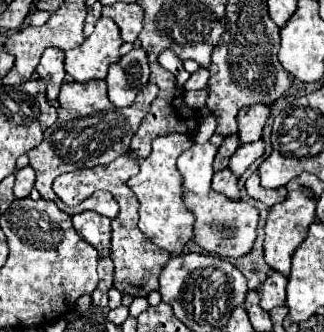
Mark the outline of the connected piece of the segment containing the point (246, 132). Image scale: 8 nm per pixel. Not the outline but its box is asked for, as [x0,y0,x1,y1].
[236,104,270,144]

